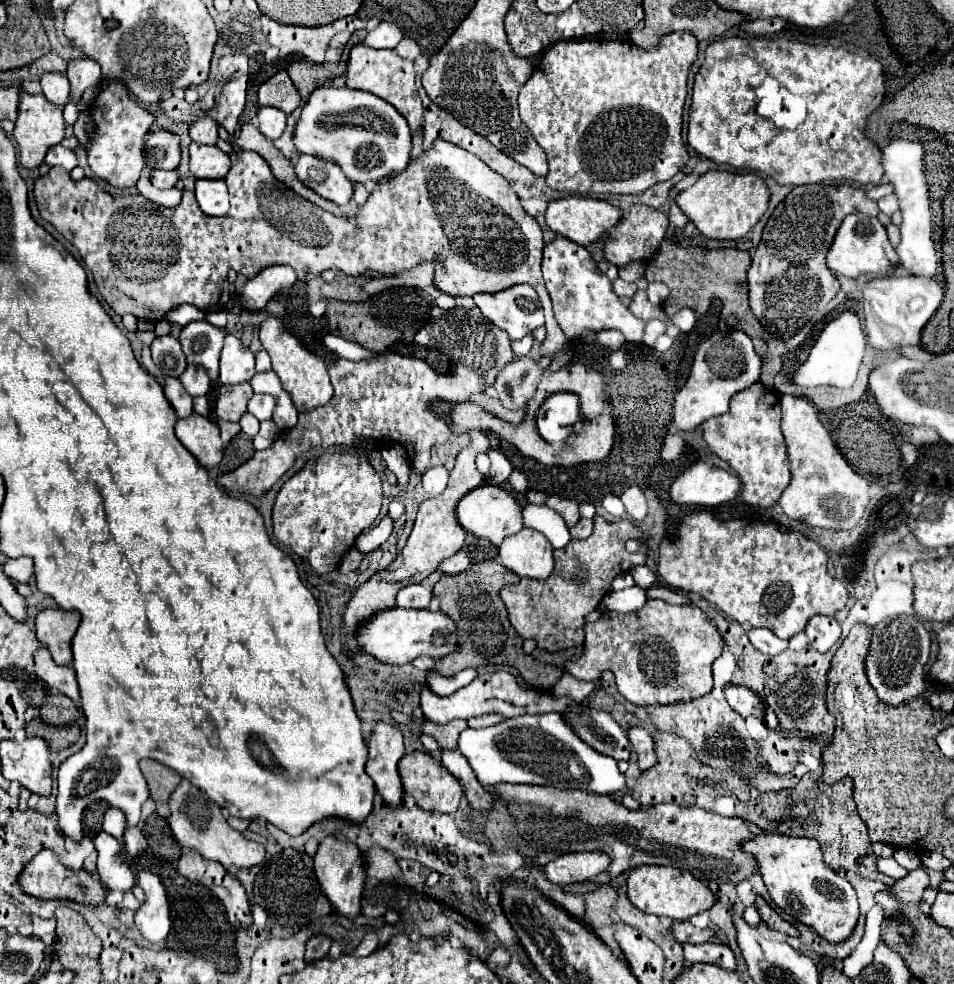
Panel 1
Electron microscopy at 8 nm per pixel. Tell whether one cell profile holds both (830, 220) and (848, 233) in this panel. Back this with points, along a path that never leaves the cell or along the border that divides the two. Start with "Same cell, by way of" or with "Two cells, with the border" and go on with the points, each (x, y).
Two cells, with the border (836, 275), (832, 270), (829, 270), (826, 263), (826, 255), (845, 216), (863, 213), (867, 216), (877, 217)

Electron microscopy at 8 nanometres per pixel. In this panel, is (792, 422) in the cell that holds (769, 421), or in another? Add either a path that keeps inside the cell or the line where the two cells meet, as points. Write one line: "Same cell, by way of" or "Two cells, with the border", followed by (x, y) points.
Two cells, with the border (777, 501), (791, 481), (791, 471), (787, 462), (784, 436), (780, 427), (782, 422), (781, 396)

